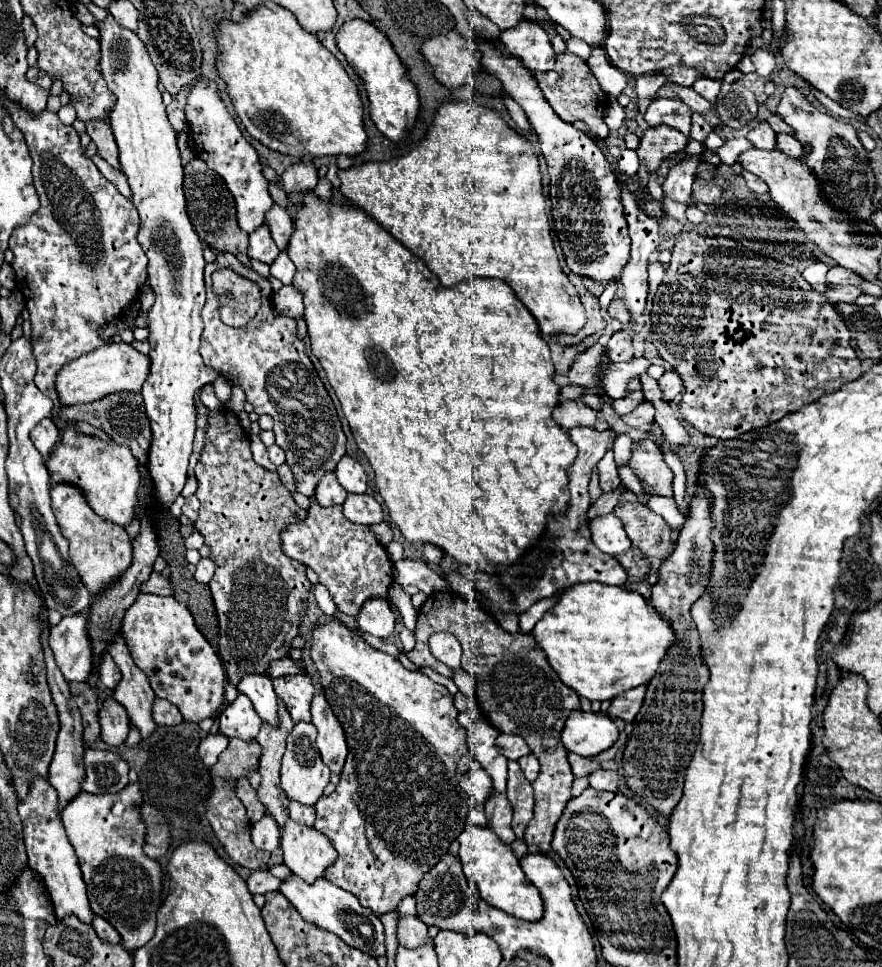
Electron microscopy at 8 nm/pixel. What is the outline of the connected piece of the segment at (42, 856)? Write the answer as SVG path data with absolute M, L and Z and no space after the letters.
M36 779L36 783L32 785L32 791L28 793L28 799L24 799L24 803L18 805L18 813L22 819L22 827L24 827L28 863L44 879L58 919L66 919L74 915L82 923L90 925L94 919L94 913L88 905L82 871L78 867L78 859L72 851L72 845L68 843L64 825L60 823L60 817L56 815L56 791L52 791L46 779Z

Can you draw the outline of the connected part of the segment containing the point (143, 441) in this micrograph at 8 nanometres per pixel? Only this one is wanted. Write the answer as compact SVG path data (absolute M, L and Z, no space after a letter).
M122 391L122 393L112 393L112 395L106 395L102 399L96 399L92 403L84 403L84 405L76 405L76 407L66 407L62 409L58 415L50 415L52 419L60 419L60 421L86 421L90 425L96 425L98 427L98 419L100 419L100 427L102 431L106 431L116 443L120 445L126 445L132 455L142 463L146 465L146 453L148 453L148 443L152 441L152 431L150 431L150 425L148 425L148 417L146 417L146 411L144 411L144 403L142 403L142 395L136 391L136 393L128 393L128 391Z

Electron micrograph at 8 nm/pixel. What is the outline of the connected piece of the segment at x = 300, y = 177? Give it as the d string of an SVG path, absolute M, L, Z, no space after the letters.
M262 161L262 173L268 181L276 183L286 193L300 193L300 191L316 187L316 183L318 183L318 173L316 173L316 167L312 161L300 161L300 163L290 165L282 173L282 177L278 177L276 171L266 161Z

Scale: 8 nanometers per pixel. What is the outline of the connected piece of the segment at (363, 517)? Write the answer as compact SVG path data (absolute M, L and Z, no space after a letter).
M350 493L344 503L344 515L352 523L364 525L374 525L384 519L382 507L372 495L354 495L354 493Z

